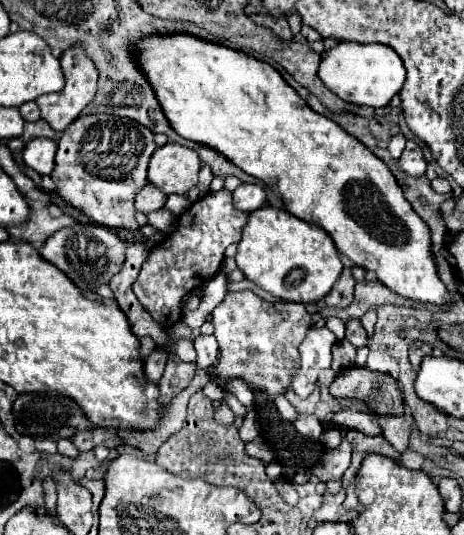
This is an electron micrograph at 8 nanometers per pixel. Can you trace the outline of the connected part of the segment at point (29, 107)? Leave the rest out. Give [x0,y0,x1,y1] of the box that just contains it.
[19,101,41,121]

